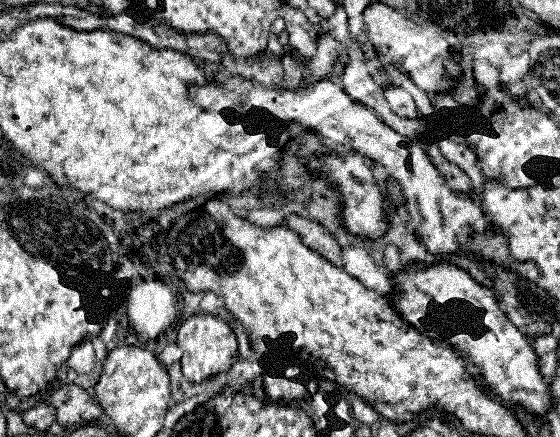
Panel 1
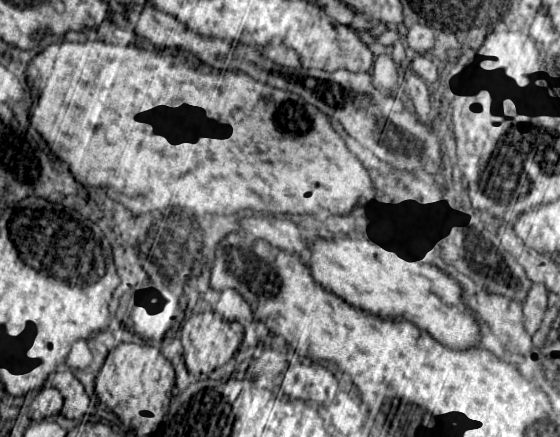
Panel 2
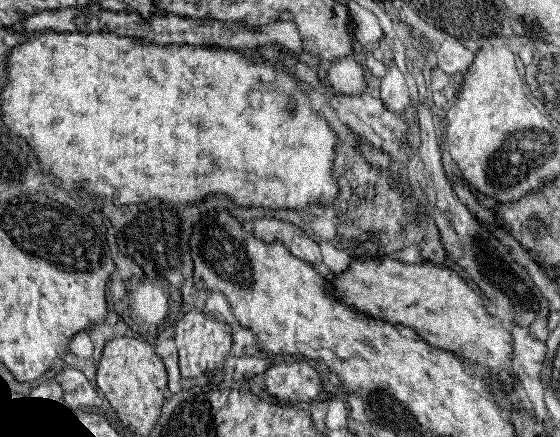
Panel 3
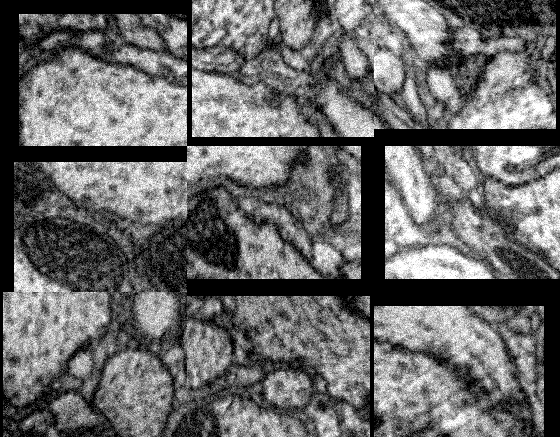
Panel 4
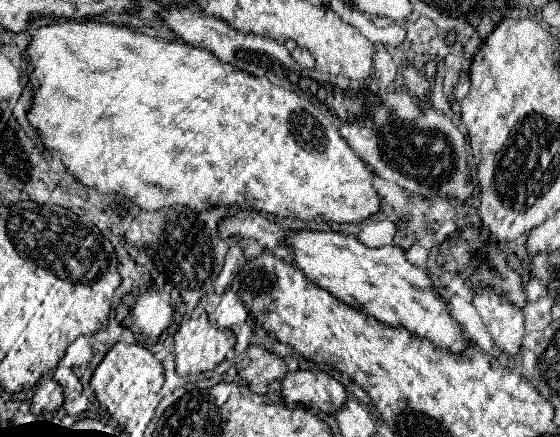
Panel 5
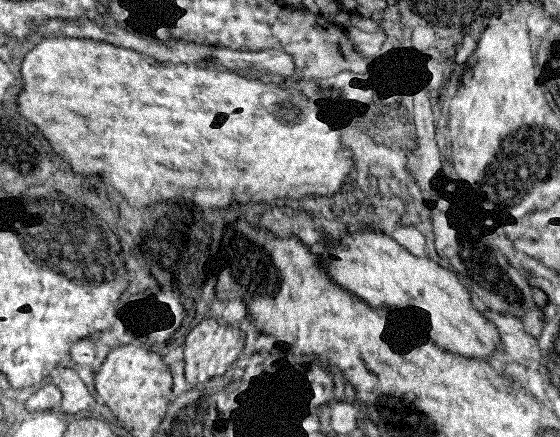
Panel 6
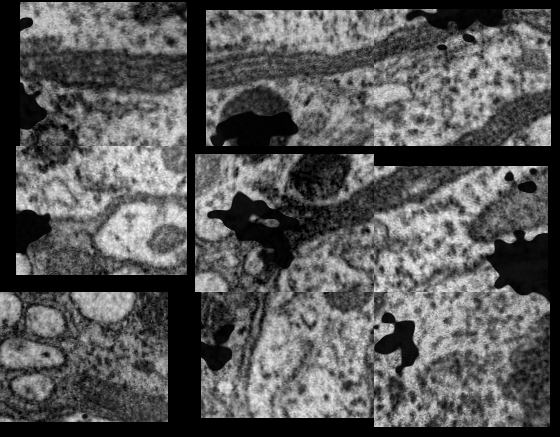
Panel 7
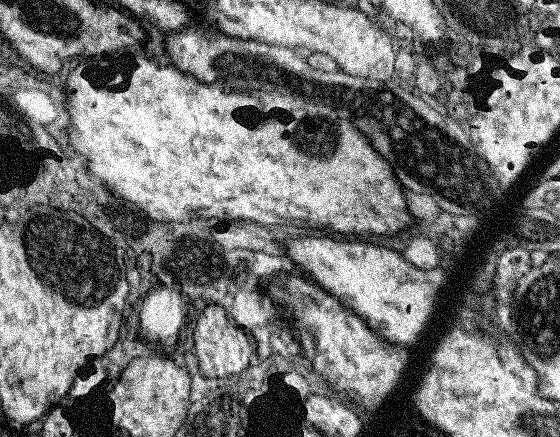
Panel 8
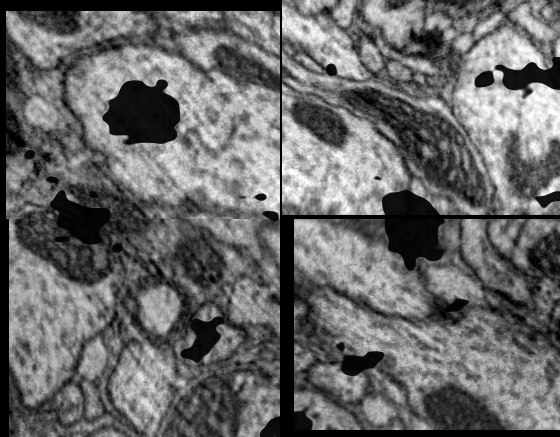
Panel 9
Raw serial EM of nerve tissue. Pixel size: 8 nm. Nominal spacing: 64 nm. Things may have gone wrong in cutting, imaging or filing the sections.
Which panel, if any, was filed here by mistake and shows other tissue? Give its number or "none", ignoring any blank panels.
7

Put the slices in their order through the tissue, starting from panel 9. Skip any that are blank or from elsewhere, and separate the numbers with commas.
9, 8, 5, 2, 6, 3, 4, 1

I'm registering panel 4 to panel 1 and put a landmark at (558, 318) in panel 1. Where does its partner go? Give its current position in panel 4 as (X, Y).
(536, 316)

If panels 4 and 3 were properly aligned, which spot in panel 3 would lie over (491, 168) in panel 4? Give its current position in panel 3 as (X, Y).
(482, 173)

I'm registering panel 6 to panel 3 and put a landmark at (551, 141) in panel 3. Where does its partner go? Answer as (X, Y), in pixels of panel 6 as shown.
(559, 149)

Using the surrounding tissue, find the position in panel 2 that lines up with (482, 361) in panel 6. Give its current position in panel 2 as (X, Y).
(480, 355)

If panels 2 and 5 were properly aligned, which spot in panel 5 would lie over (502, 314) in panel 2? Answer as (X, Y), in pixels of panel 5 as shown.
(504, 329)

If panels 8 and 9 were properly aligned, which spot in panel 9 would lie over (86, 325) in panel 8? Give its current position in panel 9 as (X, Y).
(84, 296)

